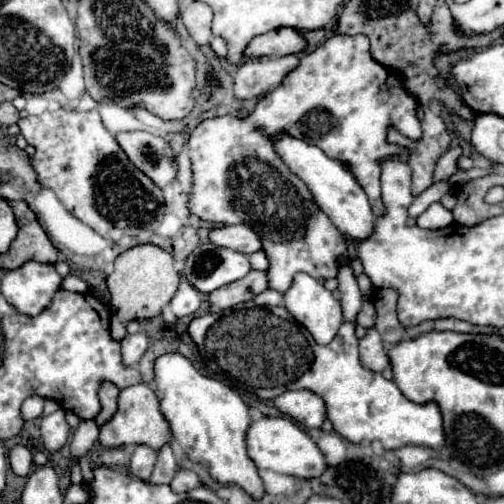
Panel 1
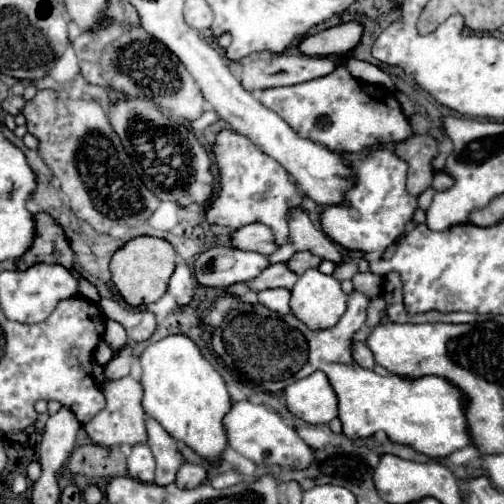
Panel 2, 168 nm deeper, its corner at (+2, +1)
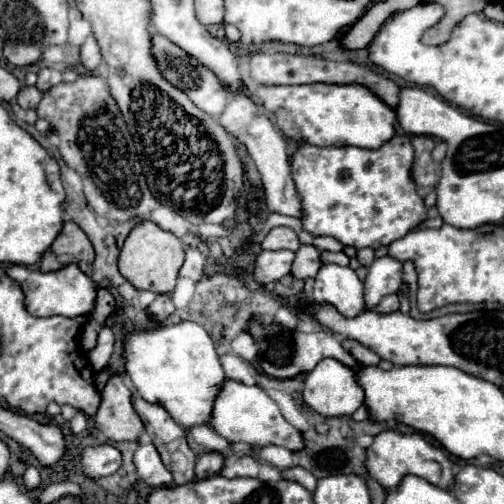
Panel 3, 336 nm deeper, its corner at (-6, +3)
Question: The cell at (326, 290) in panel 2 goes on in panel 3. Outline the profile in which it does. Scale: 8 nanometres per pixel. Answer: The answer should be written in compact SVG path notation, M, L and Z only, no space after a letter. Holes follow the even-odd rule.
M322 265L314 277L312 301L330 303L344 317L356 317L364 311L364 285L350 267Z

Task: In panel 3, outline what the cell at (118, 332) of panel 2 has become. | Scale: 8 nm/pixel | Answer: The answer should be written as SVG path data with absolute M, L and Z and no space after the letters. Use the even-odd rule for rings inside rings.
M114 373L102 389L102 403L94 417L96 429L102 431L110 441L138 441L144 433L144 423L132 405L132 389L126 385L126 373Z

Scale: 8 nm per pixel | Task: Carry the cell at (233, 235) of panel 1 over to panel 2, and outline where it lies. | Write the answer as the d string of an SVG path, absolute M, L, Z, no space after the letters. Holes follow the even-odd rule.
M252 223L252 225L240 227L232 235L232 243L234 243L236 249L256 251L256 253L262 253L262 255L270 255L278 247L276 241L274 241L272 229L262 225L262 223Z

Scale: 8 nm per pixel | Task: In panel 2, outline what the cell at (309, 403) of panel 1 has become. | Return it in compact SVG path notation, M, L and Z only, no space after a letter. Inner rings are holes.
M324 371L288 385L284 397L290 413L312 425L326 425L338 415L338 400Z

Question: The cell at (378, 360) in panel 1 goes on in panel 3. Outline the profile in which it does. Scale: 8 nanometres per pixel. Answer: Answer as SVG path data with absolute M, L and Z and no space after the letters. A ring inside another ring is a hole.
M342 339L342 347L350 353L350 355L354 355L362 365L378 365L380 363L380 357L372 351L372 349L368 349L368 347L364 347L362 343L358 343L358 341L354 341L354 339Z

